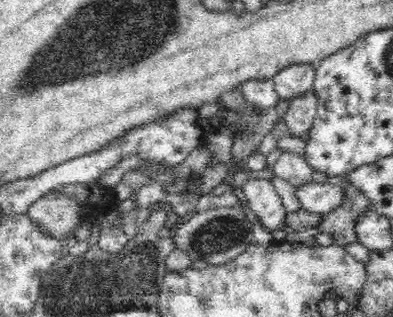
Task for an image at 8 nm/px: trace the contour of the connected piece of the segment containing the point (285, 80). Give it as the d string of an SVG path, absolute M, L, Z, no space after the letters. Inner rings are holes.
M302 62L279 71L272 79L277 94L281 99L291 100L308 93L315 82L315 68L315 64Z

